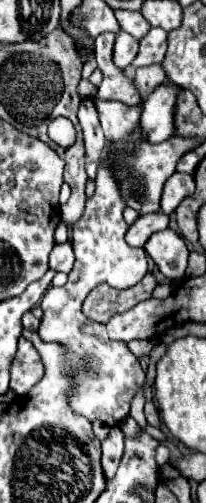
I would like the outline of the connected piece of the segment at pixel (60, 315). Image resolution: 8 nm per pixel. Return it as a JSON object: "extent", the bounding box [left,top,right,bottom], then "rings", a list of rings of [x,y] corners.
{"extent":[38,156,148,426],"rings":[[[106,156],[98,166],[96,192],[86,200],[86,210],[82,218],[76,222],[76,226],[72,226],[76,264],[68,274],[68,282],[62,288],[50,288],[44,294],[40,302],[44,318],[38,330],[44,342],[56,342],[64,348],[66,376],[70,380],[70,390],[66,396],[72,412],[88,418],[90,422],[98,420],[106,426],[116,426],[128,416],[130,400],[146,380],[146,374],[130,348],[124,342],[110,340],[106,324],[94,322],[82,314],[82,302],[94,286],[107,283],[118,289],[130,288],[138,284],[148,272],[144,248],[132,248],[124,242],[128,224],[124,222],[122,212],[126,204],[120,192],[120,180],[116,172],[116,158]]]}

